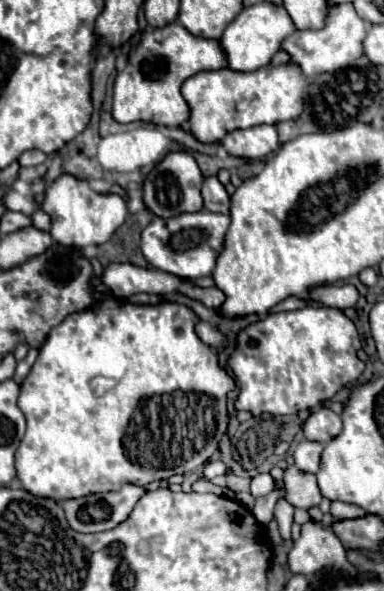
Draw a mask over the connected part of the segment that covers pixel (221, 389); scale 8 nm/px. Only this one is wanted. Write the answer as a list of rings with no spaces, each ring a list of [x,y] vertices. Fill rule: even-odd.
[[[104,299],[92,303],[88,309],[78,311],[68,315],[60,325],[56,325],[46,341],[40,347],[38,359],[34,363],[34,369],[30,369],[28,377],[20,385],[20,397],[18,397],[18,407],[26,415],[26,435],[16,451],[16,471],[18,479],[22,481],[22,487],[28,489],[30,493],[36,493],[36,497],[52,497],[52,499],[70,499],[70,497],[84,497],[92,493],[102,493],[102,491],[118,491],[124,483],[136,483],[146,487],[152,481],[168,479],[172,475],[184,475],[190,471],[196,471],[202,467],[218,449],[220,439],[226,435],[228,429],[228,409],[226,409],[226,397],[230,391],[236,389],[234,379],[230,377],[228,369],[220,367],[218,355],[210,351],[208,345],[200,341],[200,337],[194,331],[194,325],[198,323],[198,315],[182,303],[172,303],[172,301],[162,301],[156,305],[134,305],[126,303],[126,299]],[[102,375],[102,377],[116,377],[120,379],[116,393],[108,393],[104,397],[94,397],[90,391],[90,379]]]

